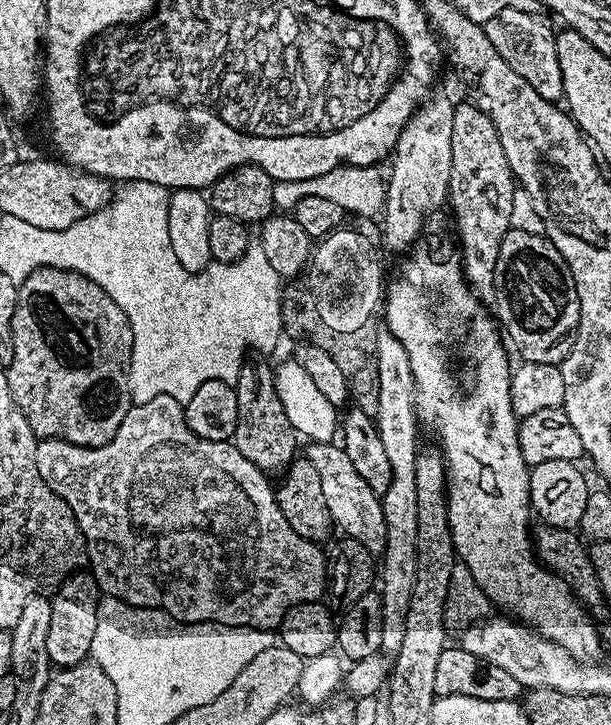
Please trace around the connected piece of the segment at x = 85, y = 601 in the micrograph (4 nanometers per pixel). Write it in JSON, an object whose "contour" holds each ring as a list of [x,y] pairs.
{"contour":[[[77,570],[55,589],[56,596],[51,597],[50,631],[46,637],[46,654],[49,665],[57,669],[69,668],[75,664],[83,664],[89,659],[92,643],[94,642],[94,626],[98,626],[98,606],[102,599],[100,587],[92,577],[91,571]]]}

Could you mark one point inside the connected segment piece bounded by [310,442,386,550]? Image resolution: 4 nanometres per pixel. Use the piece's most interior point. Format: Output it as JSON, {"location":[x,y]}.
{"location":[356,509]}

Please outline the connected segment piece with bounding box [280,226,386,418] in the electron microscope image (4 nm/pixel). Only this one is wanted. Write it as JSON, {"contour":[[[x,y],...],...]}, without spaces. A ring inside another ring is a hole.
{"contour":[[[341,226],[335,232],[329,233],[313,247],[312,255],[308,258],[308,267],[304,269],[294,280],[283,289],[280,305],[282,306],[282,318],[284,319],[283,331],[288,332],[296,339],[296,342],[307,342],[318,346],[318,350],[326,350],[326,354],[342,370],[342,374],[348,383],[348,395],[355,407],[375,417],[378,414],[378,386],[380,375],[378,374],[378,362],[376,353],[364,341],[364,327],[372,315],[377,315],[382,304],[382,297],[386,292],[386,279],[380,269],[380,256],[372,245],[372,240],[364,232],[356,228]]]}

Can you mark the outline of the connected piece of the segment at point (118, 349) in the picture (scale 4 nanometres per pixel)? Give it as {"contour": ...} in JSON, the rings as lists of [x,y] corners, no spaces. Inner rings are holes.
{"contour":[[[35,268],[16,290],[16,305],[14,306],[14,318],[12,319],[12,361],[6,365],[8,373],[8,385],[10,394],[22,410],[26,422],[30,422],[30,430],[38,438],[45,440],[65,440],[71,444],[77,444],[83,448],[97,448],[103,444],[109,444],[118,434],[118,426],[122,426],[122,418],[132,409],[132,395],[130,394],[130,366],[132,365],[132,347],[134,346],[134,334],[126,314],[102,290],[94,281],[87,280],[77,272],[67,272],[64,268]]]}

